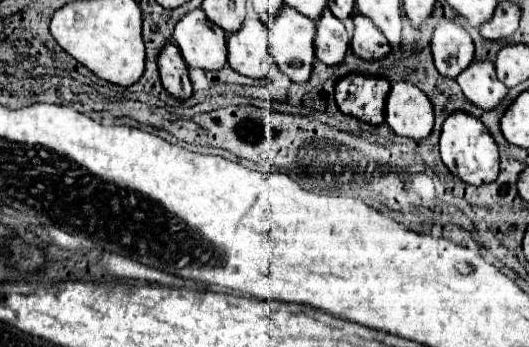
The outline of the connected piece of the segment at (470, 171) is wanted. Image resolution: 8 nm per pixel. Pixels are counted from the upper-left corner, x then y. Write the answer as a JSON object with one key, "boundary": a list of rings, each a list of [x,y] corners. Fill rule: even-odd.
{"boundary":[[[452,113],[444,121],[444,129],[440,137],[440,153],[442,153],[442,161],[448,167],[448,171],[456,179],[464,181],[466,185],[478,187],[484,183],[492,183],[498,177],[498,171],[500,171],[498,145],[488,133],[488,129],[482,125],[482,121],[468,113]]]}

